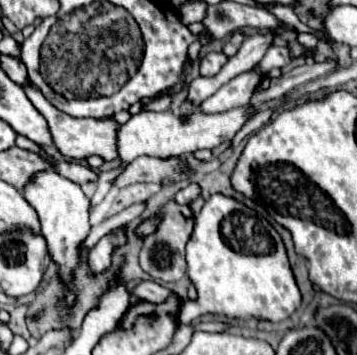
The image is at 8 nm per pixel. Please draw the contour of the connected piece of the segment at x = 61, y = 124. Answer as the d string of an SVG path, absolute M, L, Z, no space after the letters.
M25 84L23 86L27 98L31 100L31 104L39 110L39 114L43 114L43 118L47 120L51 138L53 138L53 146L67 158L71 160L85 160L91 154L101 156L103 160L115 160L117 154L117 146L115 146L115 130L119 128L119 124L111 122L111 120L95 120L95 118L71 118L69 114L63 114L61 110L55 110L55 106L51 106L51 102L47 102L43 98L43 94L39 92L37 86L33 84Z

